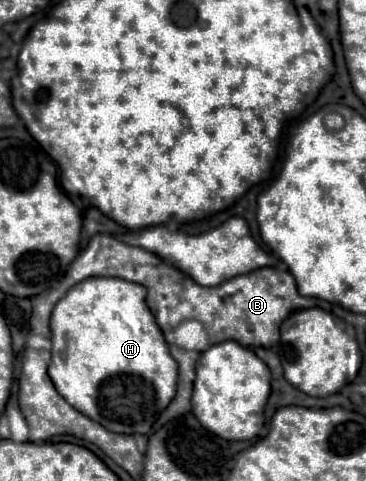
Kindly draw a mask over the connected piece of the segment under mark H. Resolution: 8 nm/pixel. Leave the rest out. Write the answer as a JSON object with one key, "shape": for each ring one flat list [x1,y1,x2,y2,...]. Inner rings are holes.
{"shape":[[88,278,72,286,56,304,50,320,52,364,48,374,64,400,110,432,148,434,156,418,176,394,178,364,170,356,162,330,144,306,144,286,122,278]]}

